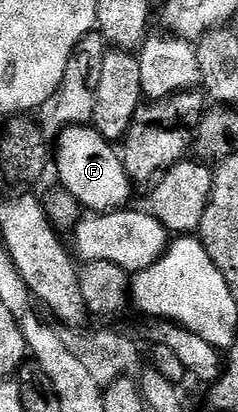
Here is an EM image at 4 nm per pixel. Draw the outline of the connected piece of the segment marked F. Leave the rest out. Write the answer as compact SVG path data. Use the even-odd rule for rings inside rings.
M70 125L53 145L53 169L59 172L58 184L79 201L80 206L96 214L122 209L133 192L122 156L116 146L95 130L94 125ZM56 144L56 145L55 145ZM55 145L55 149L54 149Z

